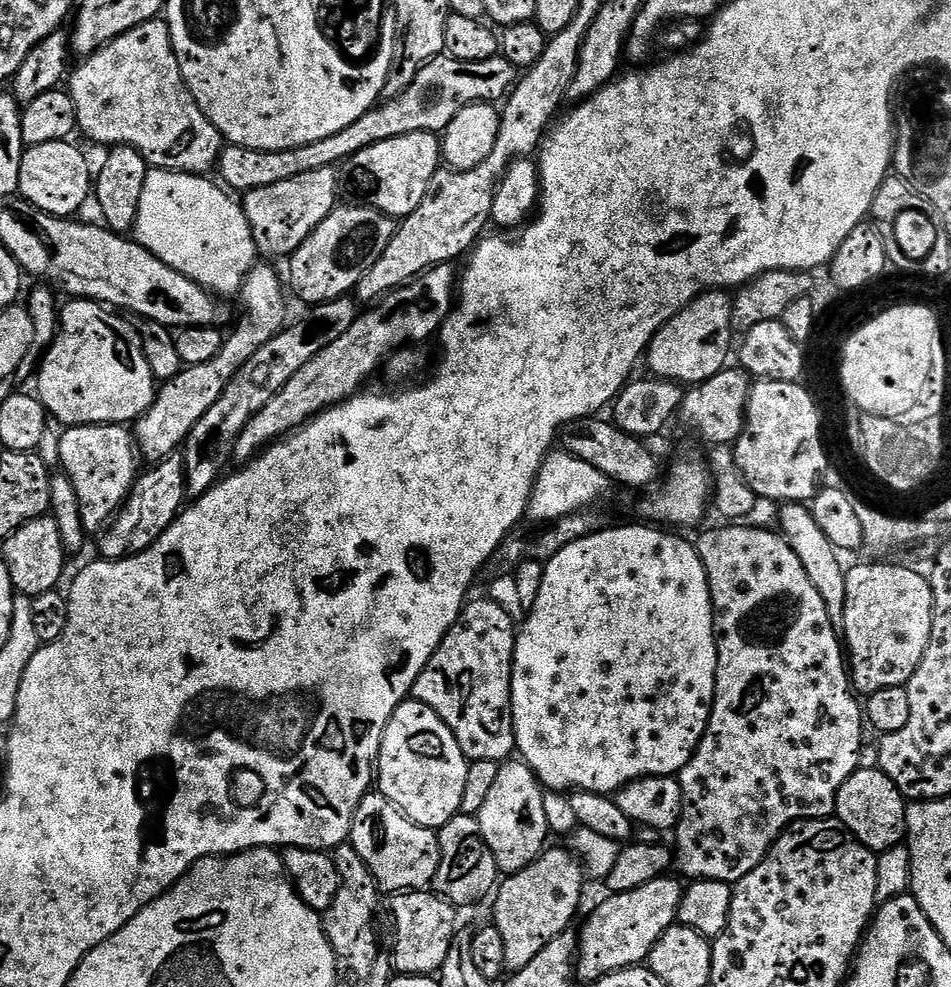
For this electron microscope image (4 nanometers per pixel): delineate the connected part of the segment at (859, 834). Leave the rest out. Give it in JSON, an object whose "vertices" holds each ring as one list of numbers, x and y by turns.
{"vertices":[[861,766,836,795,835,819,843,822,844,827,856,837,859,844,865,844,879,854,905,839,904,814,906,801,904,795,894,786,894,782,879,767]]}

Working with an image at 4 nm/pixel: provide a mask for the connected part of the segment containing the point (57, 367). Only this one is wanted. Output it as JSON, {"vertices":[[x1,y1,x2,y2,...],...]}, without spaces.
{"vertices":[[72,298,69,304,59,309,56,336,43,353,44,361,38,364,35,377,40,400,53,421,61,420,61,425,77,424,122,424,131,425,147,412,156,401,158,381,152,372,148,356,140,341,141,333,136,332,123,320,119,311,109,310,95,300]]}

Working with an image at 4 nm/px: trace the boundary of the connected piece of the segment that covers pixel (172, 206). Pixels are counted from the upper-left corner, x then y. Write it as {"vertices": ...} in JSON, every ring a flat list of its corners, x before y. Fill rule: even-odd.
{"vertices":[[149,167,146,186,142,186,142,198,138,202,134,239,137,244,159,256,162,262,166,262,183,276,193,277,197,284,225,284,228,288,240,290,244,287,249,270,258,260,256,239,252,237,243,207,237,201,235,204,219,183,211,184,208,179,204,174,171,172,168,168]]}

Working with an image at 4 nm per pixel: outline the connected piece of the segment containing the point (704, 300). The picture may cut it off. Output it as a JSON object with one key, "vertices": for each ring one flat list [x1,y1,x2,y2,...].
{"vertices":[[709,290,695,296,680,310,673,320,669,320,652,343,648,345,646,364,653,377,661,380,674,380,681,386,699,386,704,381,714,378,729,363,728,351,733,351,731,344,733,297,724,290]]}

